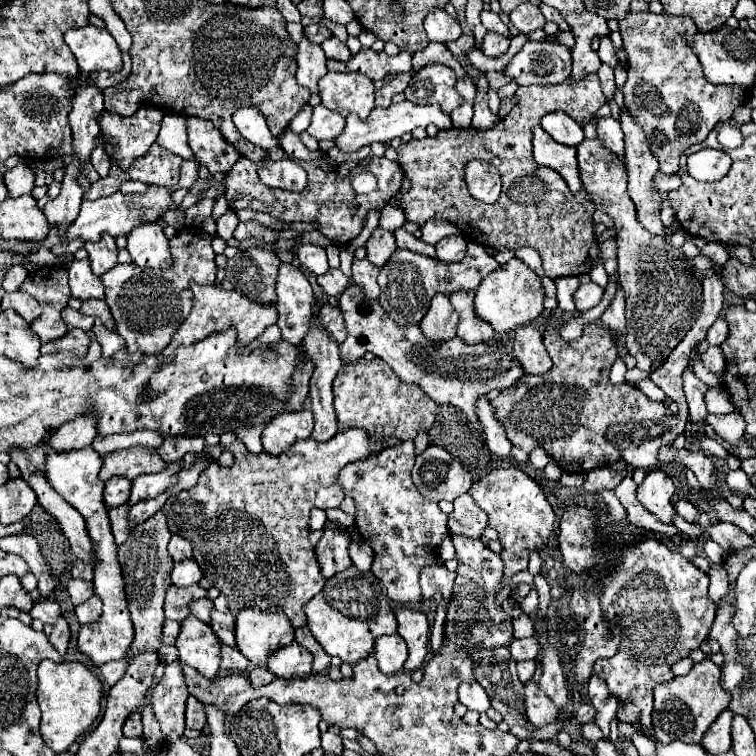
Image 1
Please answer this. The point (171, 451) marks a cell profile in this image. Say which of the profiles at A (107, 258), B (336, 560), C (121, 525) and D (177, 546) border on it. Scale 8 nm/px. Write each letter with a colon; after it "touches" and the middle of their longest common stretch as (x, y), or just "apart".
A: apart
B: apart
C: apart
D: apart

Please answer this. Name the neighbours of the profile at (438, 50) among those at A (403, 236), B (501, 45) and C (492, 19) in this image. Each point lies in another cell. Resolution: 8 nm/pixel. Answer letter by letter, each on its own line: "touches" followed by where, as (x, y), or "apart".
A: apart
B: apart
C: apart

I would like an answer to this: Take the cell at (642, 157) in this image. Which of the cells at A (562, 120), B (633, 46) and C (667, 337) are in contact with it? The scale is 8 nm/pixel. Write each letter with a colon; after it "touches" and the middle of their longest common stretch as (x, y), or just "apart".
A: apart
B: touches (645, 136)
C: touches (634, 204)

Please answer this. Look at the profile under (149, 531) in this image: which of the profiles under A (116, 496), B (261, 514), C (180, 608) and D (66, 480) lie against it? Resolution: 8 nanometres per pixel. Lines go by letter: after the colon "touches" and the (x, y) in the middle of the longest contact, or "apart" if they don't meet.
A: apart
B: touches (166, 521)
C: touches (163, 601)
D: touches (126, 598)

